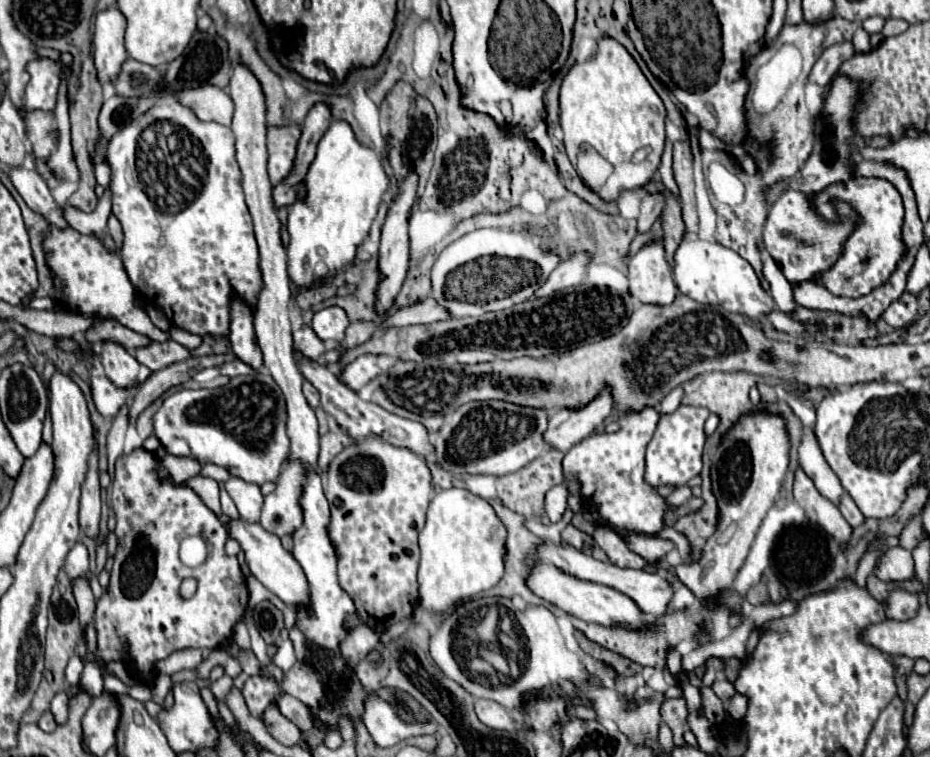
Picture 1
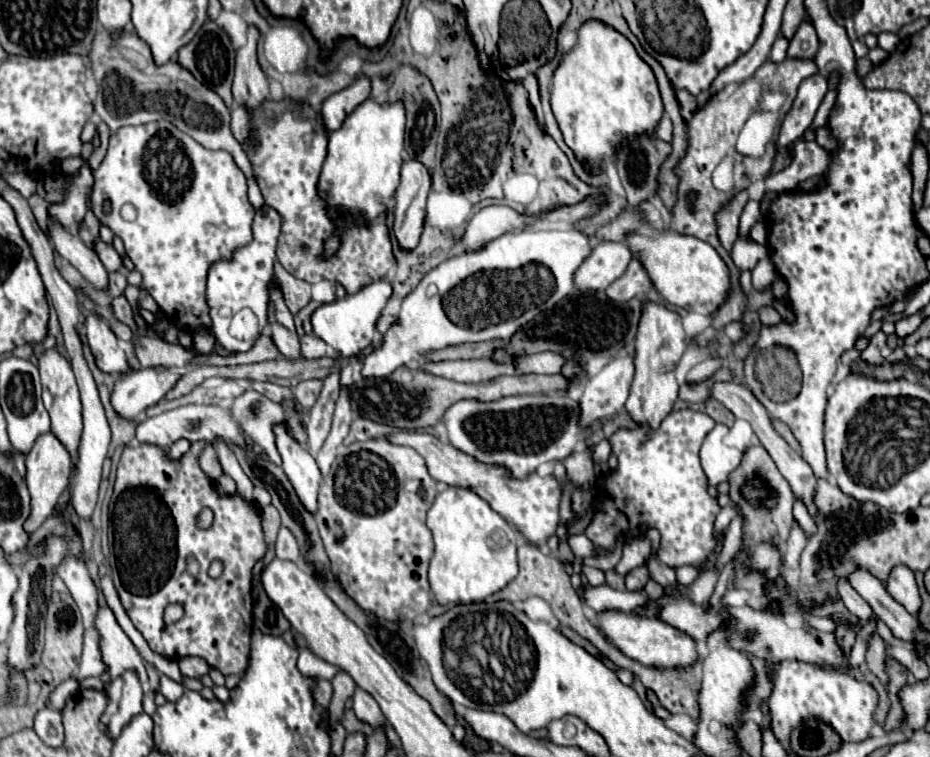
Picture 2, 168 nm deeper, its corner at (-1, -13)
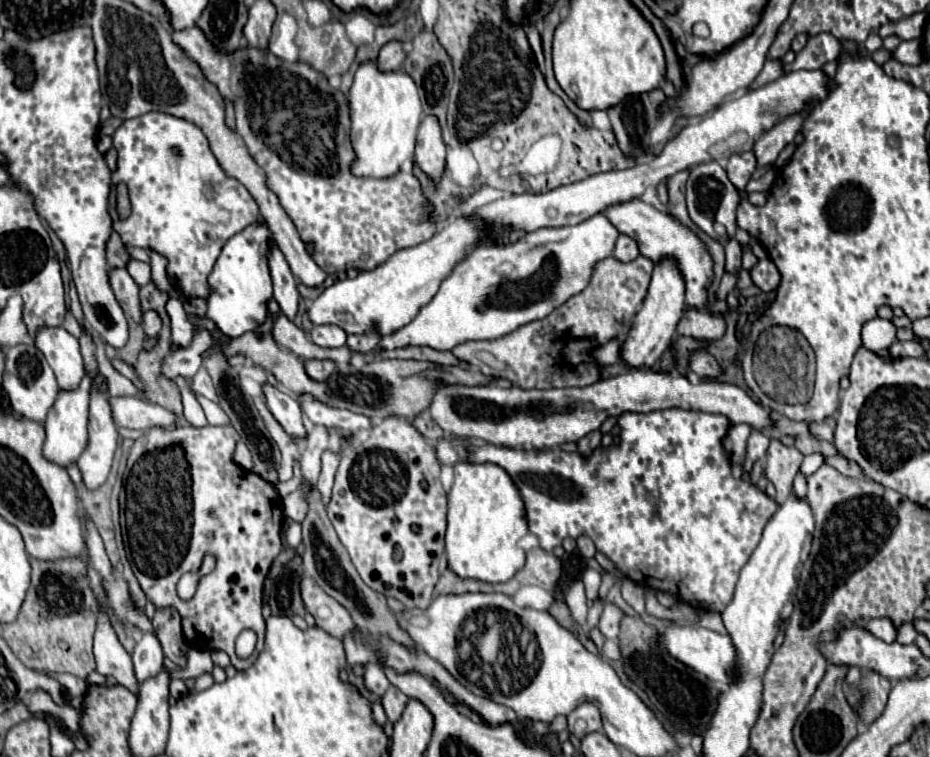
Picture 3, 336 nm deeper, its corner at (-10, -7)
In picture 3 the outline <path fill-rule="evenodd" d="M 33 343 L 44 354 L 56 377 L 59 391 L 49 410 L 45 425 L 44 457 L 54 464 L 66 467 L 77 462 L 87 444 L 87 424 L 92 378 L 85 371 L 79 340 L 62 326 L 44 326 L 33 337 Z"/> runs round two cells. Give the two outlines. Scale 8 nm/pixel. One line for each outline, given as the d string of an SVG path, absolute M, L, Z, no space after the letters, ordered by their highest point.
M44 326L33 337L33 343L44 354L61 390L73 390L85 372L79 340L62 326Z
M84 372L80 384L73 390L59 389L57 398L49 410L45 425L44 457L54 464L66 467L77 462L87 444L87 424L89 419L89 402L92 389L92 378Z

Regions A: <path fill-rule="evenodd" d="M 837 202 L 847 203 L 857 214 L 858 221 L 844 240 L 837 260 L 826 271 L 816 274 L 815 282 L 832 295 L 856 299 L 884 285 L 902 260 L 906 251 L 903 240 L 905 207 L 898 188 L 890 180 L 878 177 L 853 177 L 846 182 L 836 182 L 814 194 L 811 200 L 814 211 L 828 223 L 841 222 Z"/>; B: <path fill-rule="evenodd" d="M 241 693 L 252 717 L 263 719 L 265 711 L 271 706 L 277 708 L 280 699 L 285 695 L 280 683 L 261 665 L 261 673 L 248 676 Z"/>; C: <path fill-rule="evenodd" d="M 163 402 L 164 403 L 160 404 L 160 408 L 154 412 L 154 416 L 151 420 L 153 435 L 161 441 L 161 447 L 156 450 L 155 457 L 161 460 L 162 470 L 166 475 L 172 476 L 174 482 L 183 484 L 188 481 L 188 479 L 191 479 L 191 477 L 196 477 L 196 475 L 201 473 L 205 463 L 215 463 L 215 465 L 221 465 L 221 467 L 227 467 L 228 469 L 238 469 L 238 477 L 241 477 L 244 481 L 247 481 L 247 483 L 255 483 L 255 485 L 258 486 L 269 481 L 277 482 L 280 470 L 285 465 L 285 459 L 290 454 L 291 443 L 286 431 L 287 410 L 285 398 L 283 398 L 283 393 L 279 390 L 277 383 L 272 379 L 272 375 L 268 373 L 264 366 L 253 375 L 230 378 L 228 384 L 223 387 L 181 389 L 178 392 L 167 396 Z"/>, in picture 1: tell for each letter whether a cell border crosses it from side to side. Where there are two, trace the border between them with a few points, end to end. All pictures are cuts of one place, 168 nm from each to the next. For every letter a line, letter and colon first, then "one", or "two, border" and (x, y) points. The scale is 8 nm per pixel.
A: one
B: one
C: two, border (161, 460), (168, 453), (189, 456), (203, 464)

